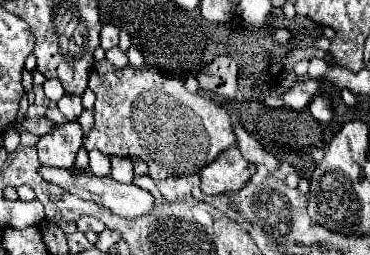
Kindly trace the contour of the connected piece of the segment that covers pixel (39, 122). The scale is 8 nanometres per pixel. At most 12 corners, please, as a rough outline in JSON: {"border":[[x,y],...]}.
{"border":[[24,118],[22,128],[36,136],[54,130],[48,118]]}

